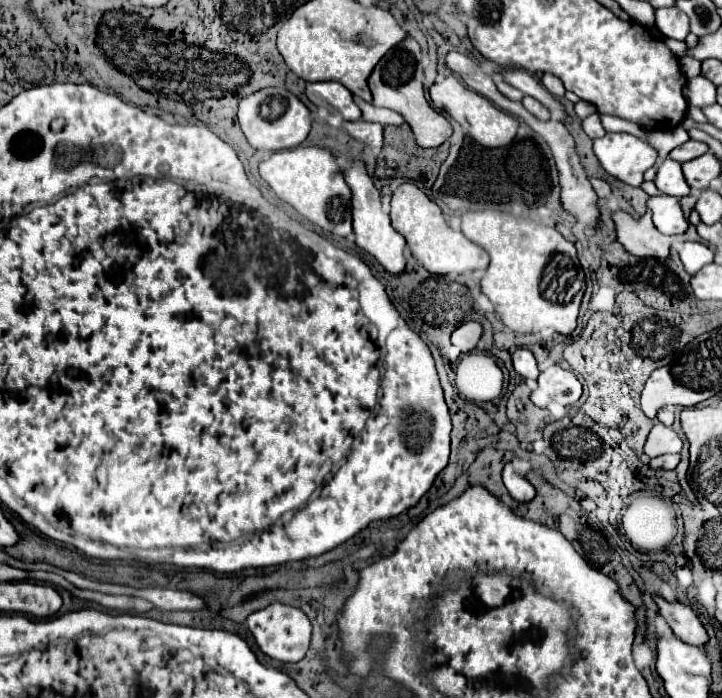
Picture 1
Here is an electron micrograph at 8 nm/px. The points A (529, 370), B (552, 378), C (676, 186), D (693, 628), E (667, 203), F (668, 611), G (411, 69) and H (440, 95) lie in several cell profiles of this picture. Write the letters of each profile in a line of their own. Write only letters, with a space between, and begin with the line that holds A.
A
B
C
D F
E
G
H

